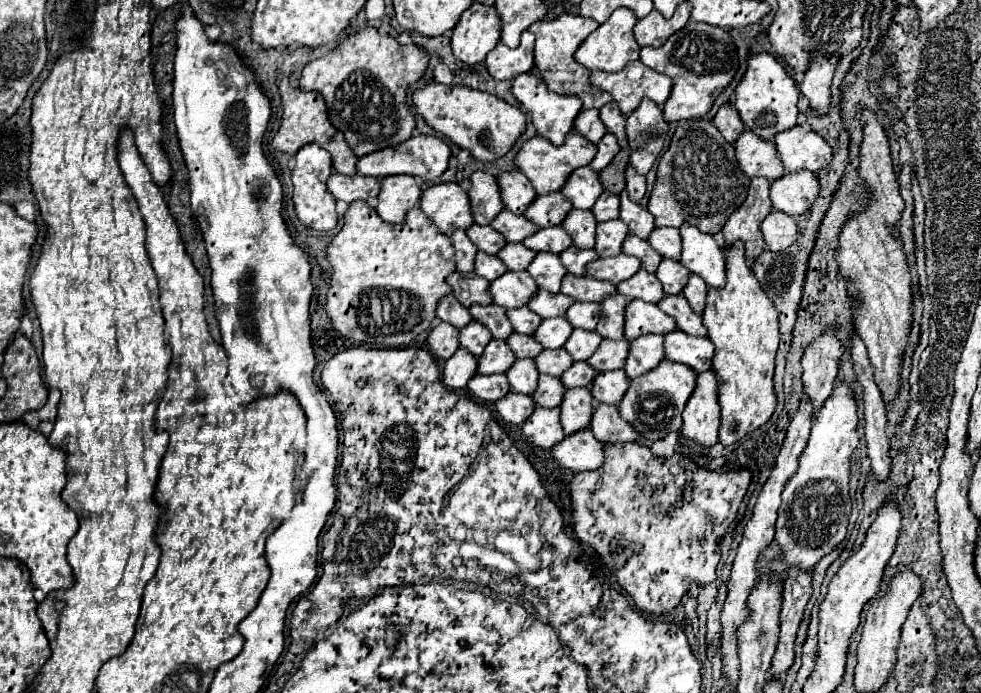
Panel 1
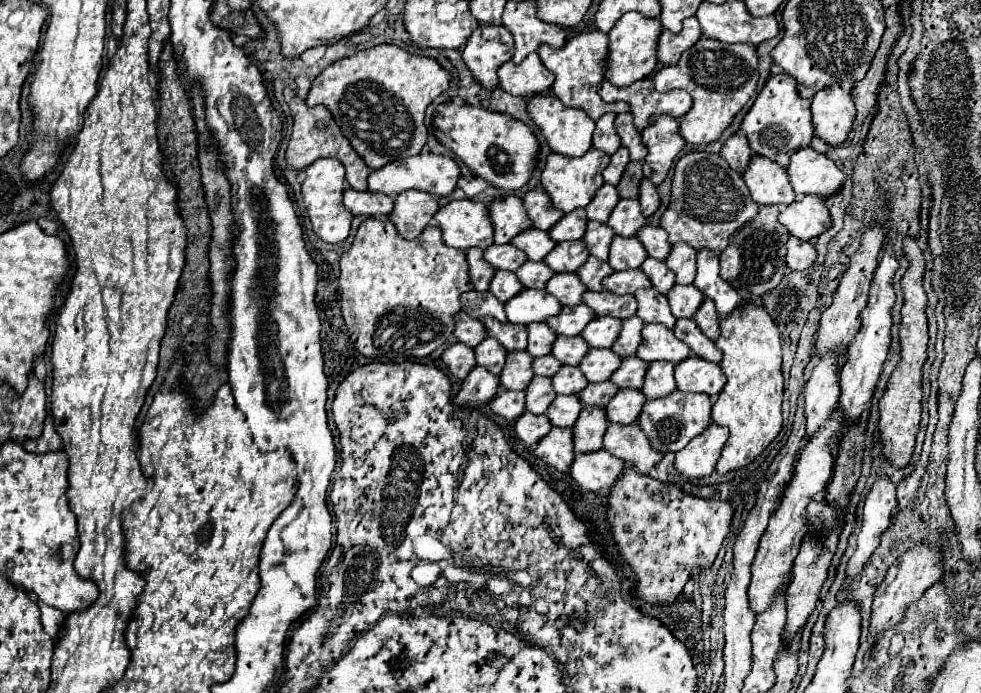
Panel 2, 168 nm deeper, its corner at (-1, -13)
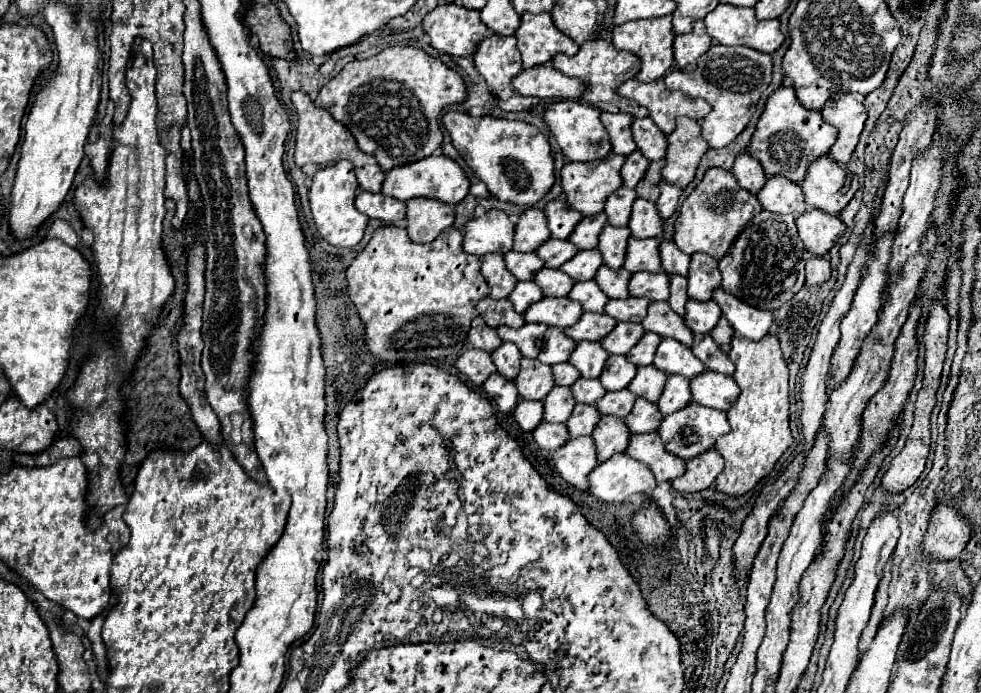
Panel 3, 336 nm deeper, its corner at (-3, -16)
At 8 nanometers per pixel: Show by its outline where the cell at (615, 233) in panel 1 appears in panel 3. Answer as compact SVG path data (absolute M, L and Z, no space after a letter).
M661 236L659 238L629 238L629 246L627 246L627 258L625 258L625 268L629 268L629 272L657 272L661 270L661 258L659 258L659 244L661 244Z

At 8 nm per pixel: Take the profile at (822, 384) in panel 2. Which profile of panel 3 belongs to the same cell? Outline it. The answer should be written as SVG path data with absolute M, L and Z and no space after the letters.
M895 230L891 232L885 232L879 240L877 240L877 246L875 246L875 258L867 264L867 270L863 274L863 282L861 286L857 288L857 294L853 298L853 304L851 304L851 310L849 310L849 316L845 316L845 320L841 322L841 340L837 344L837 350L833 352L831 356L831 370L829 370L829 380L827 380L827 386L833 390L837 388L837 384L841 384L841 380L845 376L849 376L851 368L853 368L853 360L857 358L857 352L861 348L861 340L865 340L865 336L869 334L869 330L877 324L879 320L879 312L881 312L881 298L883 298L883 292L887 288L887 276L889 276L889 262L891 262L891 246L893 246L893 240L895 240Z

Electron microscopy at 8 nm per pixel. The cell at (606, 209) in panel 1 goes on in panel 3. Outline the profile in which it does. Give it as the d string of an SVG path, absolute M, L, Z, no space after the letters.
M635 200L633 216L629 222L631 234L635 238L657 238L663 234L663 218L657 206L649 200Z

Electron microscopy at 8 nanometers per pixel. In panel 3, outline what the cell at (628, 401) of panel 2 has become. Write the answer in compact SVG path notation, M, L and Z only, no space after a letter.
M637 398L637 404L633 406L633 412L625 418L625 424L633 434L645 434L645 432L657 432L661 420L663 414L659 412L657 404L649 404L647 400Z

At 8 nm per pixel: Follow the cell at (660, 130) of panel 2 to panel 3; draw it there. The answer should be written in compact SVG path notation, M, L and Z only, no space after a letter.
M677 118L677 128L667 136L669 152L667 152L667 166L663 168L663 180L671 184L681 184L687 188L697 172L697 166L709 144L701 136L701 124L693 118Z

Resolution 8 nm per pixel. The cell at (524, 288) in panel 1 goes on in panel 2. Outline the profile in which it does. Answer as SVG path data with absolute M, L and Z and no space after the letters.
M523 289L509 301L505 301L505 313L507 319L525 319L525 321L515 321L521 325L533 323L533 321L545 321L547 317L553 317L559 313L561 305L545 293L543 289Z

